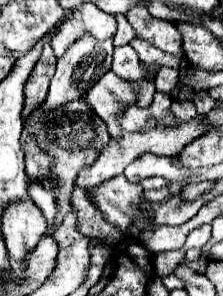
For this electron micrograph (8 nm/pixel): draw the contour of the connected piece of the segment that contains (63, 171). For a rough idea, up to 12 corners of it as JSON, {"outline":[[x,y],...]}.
{"outline":[[74,99],[26,121],[52,157],[60,223],[72,211],[70,193],[80,169],[100,153],[94,147],[102,121]]}

